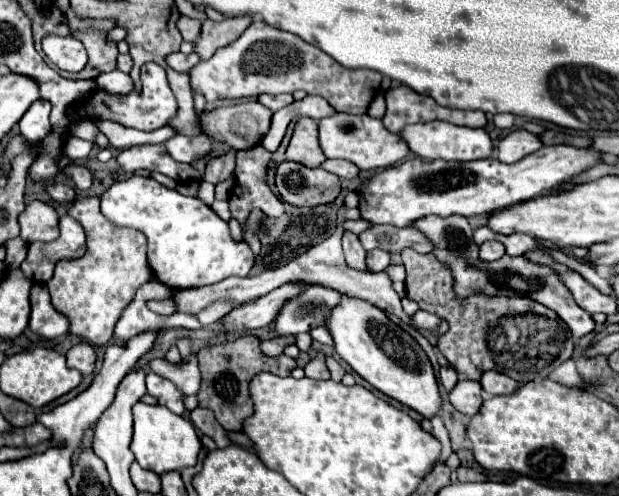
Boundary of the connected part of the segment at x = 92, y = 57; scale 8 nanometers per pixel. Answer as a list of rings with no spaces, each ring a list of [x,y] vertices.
[[[84,31],[84,33],[74,33],[74,37],[78,41],[84,43],[86,51],[88,51],[88,63],[80,73],[68,73],[58,69],[54,63],[50,63],[50,59],[44,55],[44,61],[54,67],[62,77],[72,77],[72,79],[96,79],[100,73],[106,71],[114,71],[116,69],[116,57],[118,57],[118,49],[116,43],[108,45],[106,33],[98,33],[98,31]]]

